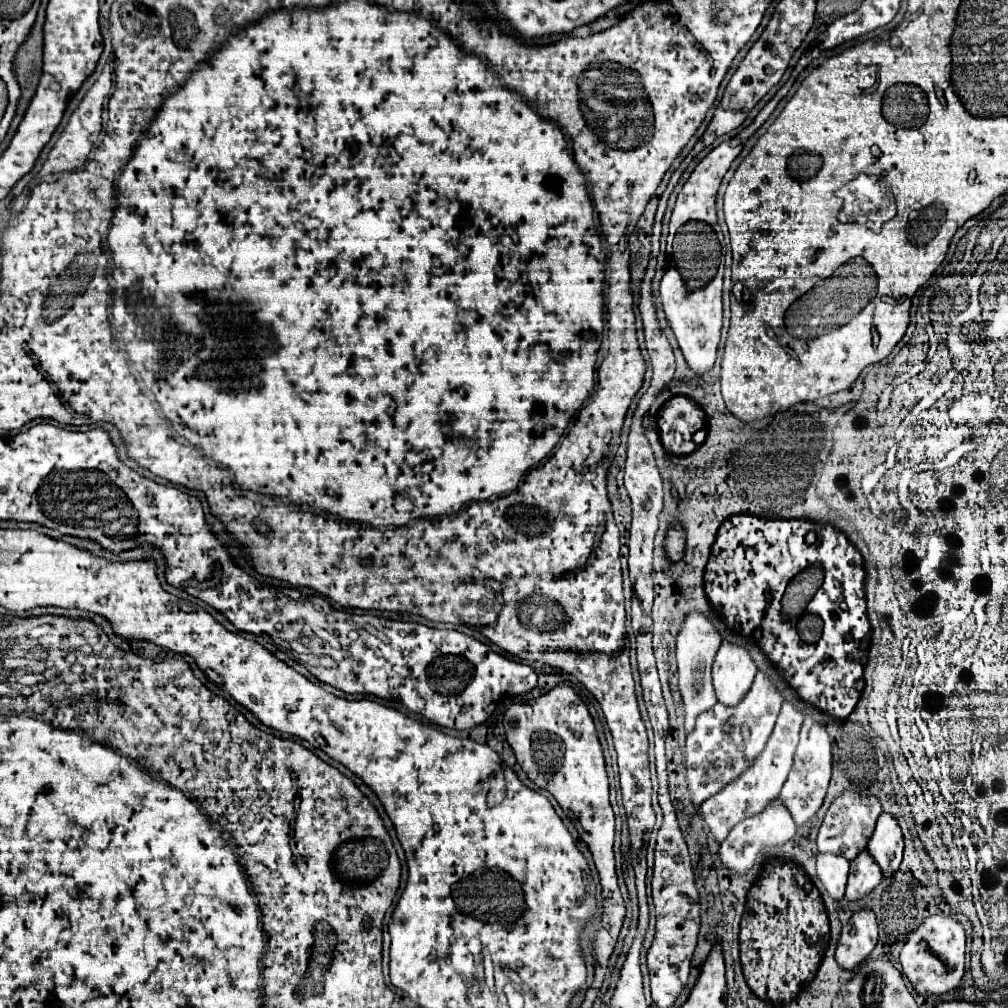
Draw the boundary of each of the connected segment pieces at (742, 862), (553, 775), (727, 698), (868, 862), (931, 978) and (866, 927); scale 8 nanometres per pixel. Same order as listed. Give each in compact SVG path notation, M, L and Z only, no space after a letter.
M775 798L775 800L771 800L767 804L767 808L761 814L745 818L743 822L739 822L739 824L733 826L733 830L727 834L727 838L723 840L721 850L719 850L721 862L727 866L729 872L733 872L733 874L745 874L745 872L749 872L753 868L757 854L765 846L781 846L781 844L789 842L795 836L795 832L797 832L797 826L795 826L789 810L781 802L781 798Z
M559 684L529 704L509 706L503 716L503 728L505 728L505 738L517 758L517 764L523 768L527 778L535 782L539 788L555 796L561 810L575 824L579 836L583 838L583 842L593 854L593 862L599 872L599 880L603 888L601 890L601 896L603 896L601 926L591 938L593 958L597 962L593 982L603 982L609 956L615 948L615 942L625 918L625 906L623 906L623 898L621 898L617 876L615 876L613 851L615 816L609 804L607 770L605 770L605 760L603 760L593 718L587 706L583 704L583 700L579 698L579 694L571 686Z
M729 640L721 642L721 648L713 662L713 686L717 700L725 706L735 706L743 694L751 688L757 666L749 652L741 644Z
M863 850L851 862L845 898L847 900L859 900L859 898L863 898L865 894L869 894L881 882L881 878L883 878L883 874L881 874L879 864L873 860L873 856L867 850Z
M933 914L925 918L905 940L901 950L901 968L921 996L939 996L959 986L965 964L965 930L957 918Z
M869 908L855 912L841 928L835 958L845 970L859 966L877 944L877 920Z

